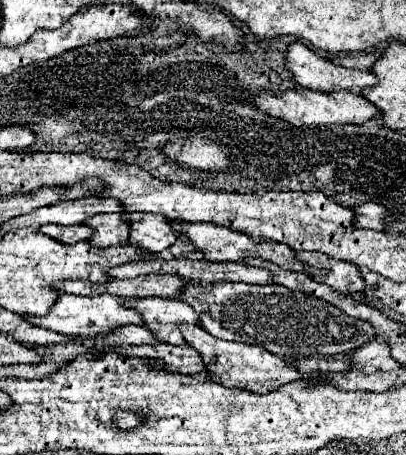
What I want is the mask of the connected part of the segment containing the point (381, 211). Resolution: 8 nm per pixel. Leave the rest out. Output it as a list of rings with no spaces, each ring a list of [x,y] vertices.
[[[364,203],[360,207],[354,207],[354,215],[356,215],[356,227],[384,231],[386,217],[388,217],[388,209],[384,205]]]

